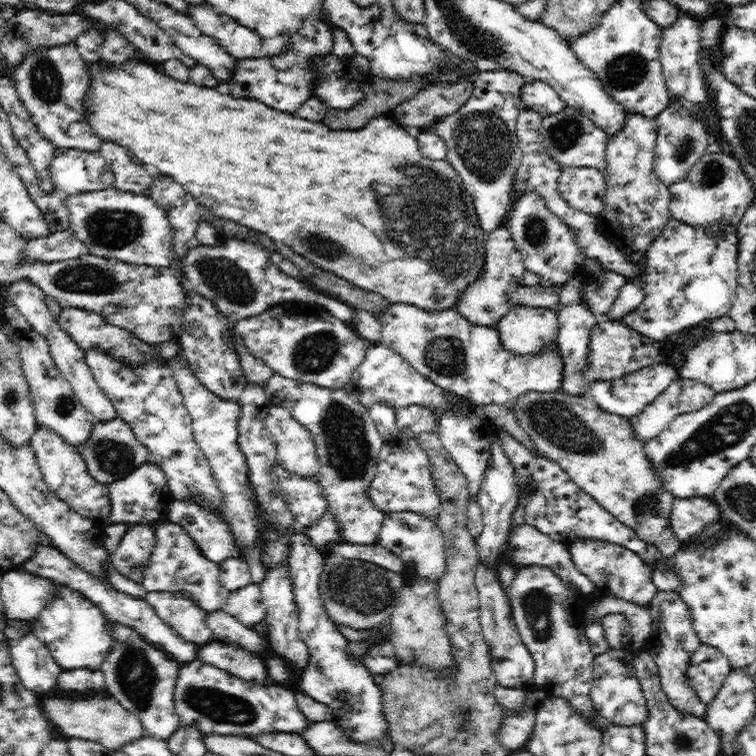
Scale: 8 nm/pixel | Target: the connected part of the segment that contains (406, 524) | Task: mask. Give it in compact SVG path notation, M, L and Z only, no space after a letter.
M386 512L377 538L377 544L401 557L405 566L416 566L421 574L441 580L446 572L446 551L443 534L437 521L414 512Z

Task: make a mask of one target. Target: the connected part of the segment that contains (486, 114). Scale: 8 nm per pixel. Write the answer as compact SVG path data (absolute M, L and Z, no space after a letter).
M510 67L482 71L474 78L473 93L465 105L428 128L446 143L446 160L459 174L464 189L471 196L486 236L503 225L502 220L514 202L513 176L522 158L515 130L518 115L527 108L521 99L521 86L528 81L525 75Z

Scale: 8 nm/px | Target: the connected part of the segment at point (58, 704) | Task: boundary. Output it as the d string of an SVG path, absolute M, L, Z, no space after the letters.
M94 696L94 698L44 698L42 707L48 720L52 720L52 725L62 730L63 736L67 738L83 739L96 742L102 746L113 750L121 751L124 746L139 740L145 736L145 730L141 721L118 700L110 696Z

